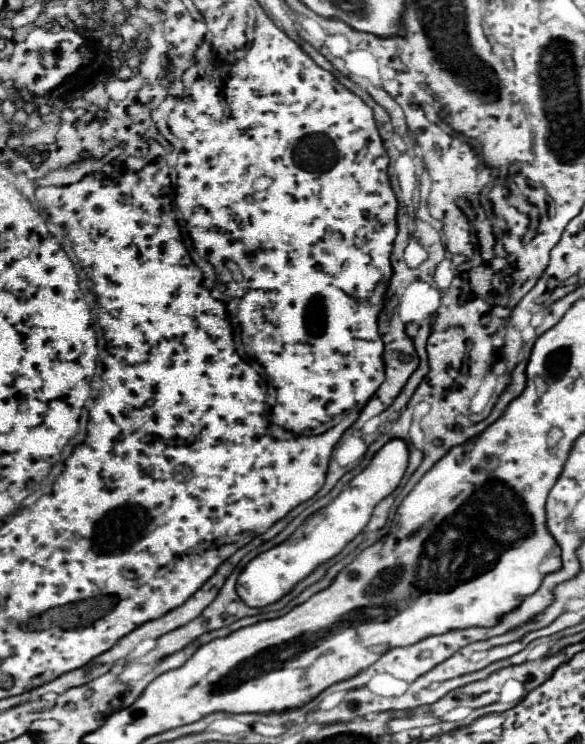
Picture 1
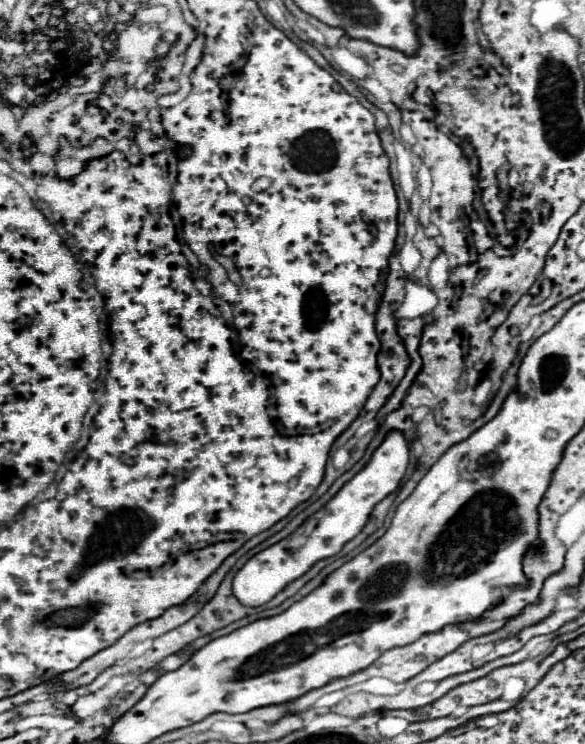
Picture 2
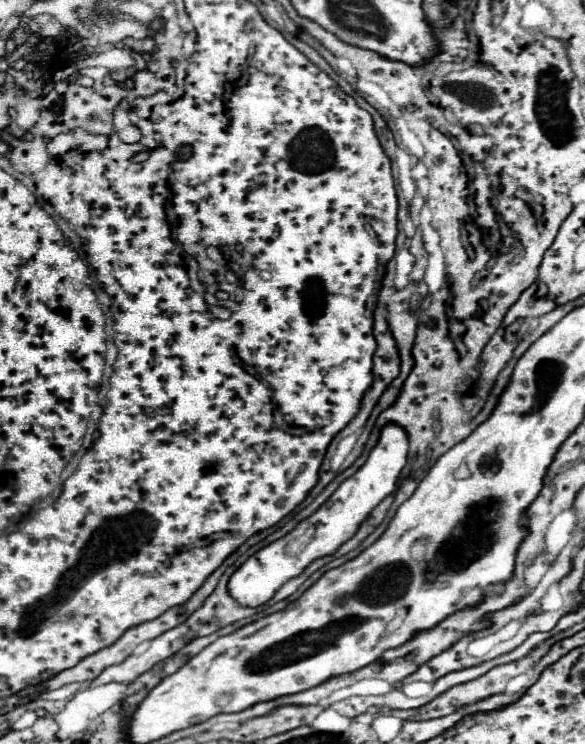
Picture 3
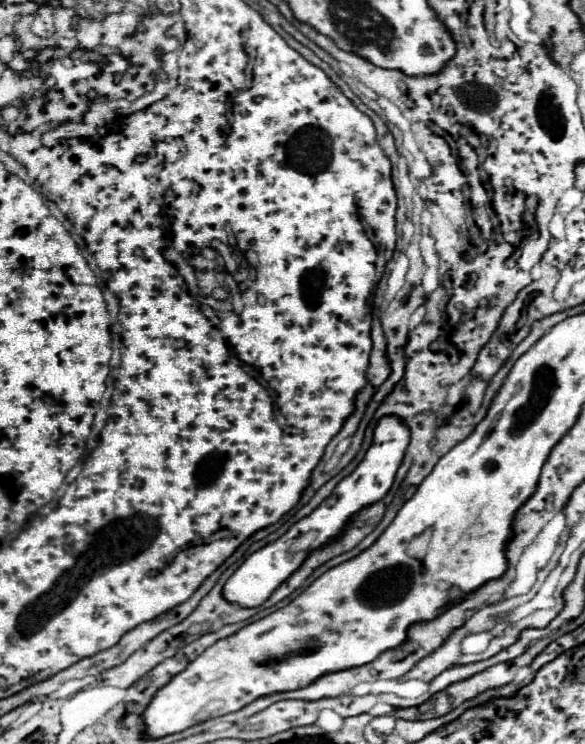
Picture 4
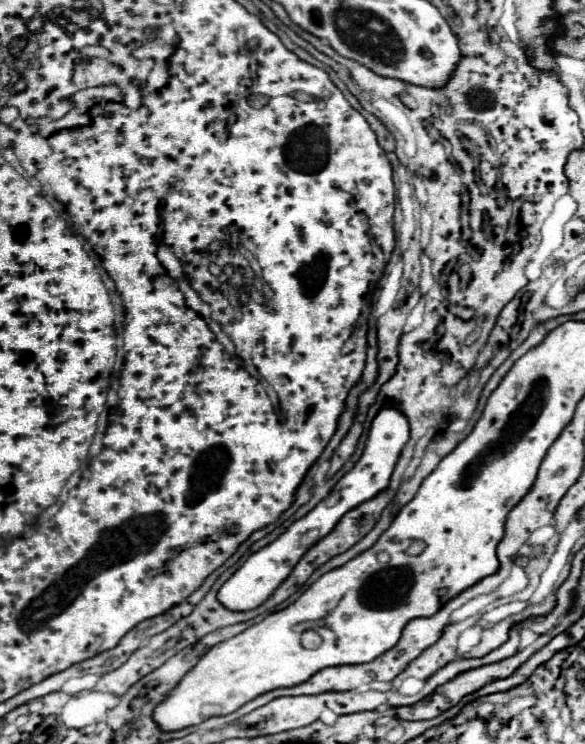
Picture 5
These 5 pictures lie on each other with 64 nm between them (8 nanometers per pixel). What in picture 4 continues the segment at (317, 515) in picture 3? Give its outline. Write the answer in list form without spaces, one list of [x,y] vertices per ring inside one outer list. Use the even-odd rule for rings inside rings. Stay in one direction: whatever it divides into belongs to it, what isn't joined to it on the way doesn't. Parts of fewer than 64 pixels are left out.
[[[392,414],[382,416],[374,428],[372,446],[368,448],[364,460],[356,466],[356,470],[350,476],[342,478],[342,482],[338,482],[338,486],[334,488],[332,496],[326,498],[310,516],[298,520],[278,540],[274,540],[274,542],[266,544],[264,548],[256,550],[254,554],[250,554],[242,562],[242,566],[224,584],[224,590],[222,590],[224,600],[228,600],[230,604],[238,604],[242,608],[258,608],[260,604],[264,604],[270,598],[270,594],[306,560],[306,556],[314,548],[320,548],[328,540],[334,540],[336,536],[340,536],[346,522],[358,510],[362,510],[362,508],[370,506],[372,502],[378,502],[386,496],[386,492],[390,490],[390,486],[394,482],[396,470],[402,462],[408,442],[410,442],[408,426],[398,416],[392,416]]]

